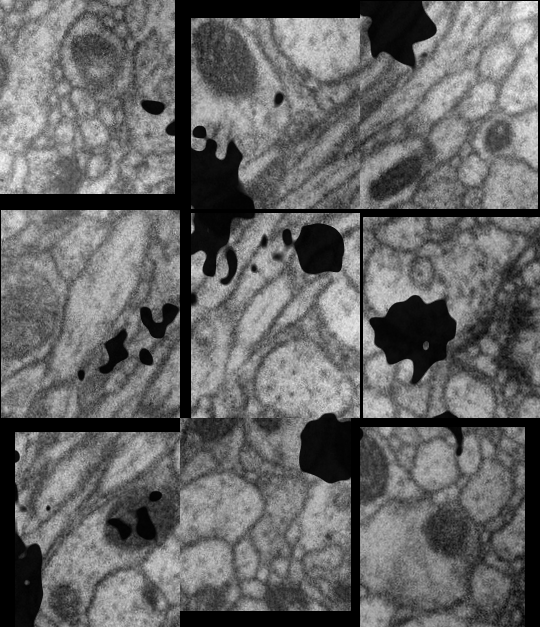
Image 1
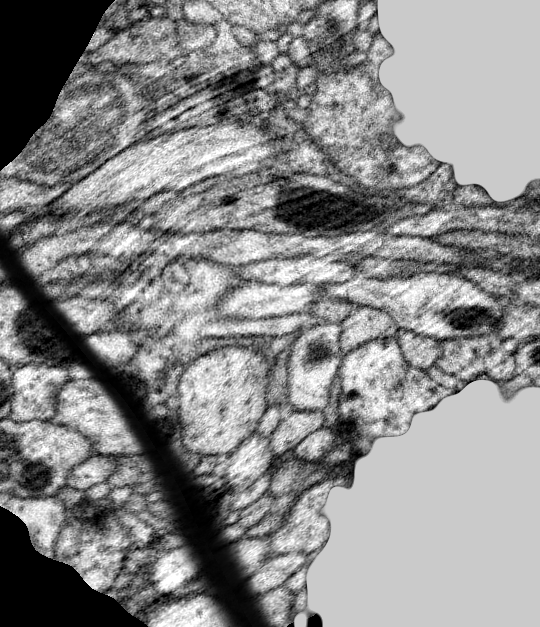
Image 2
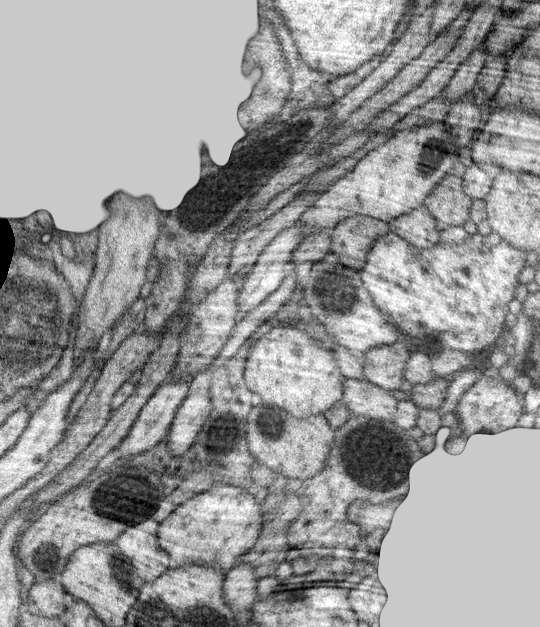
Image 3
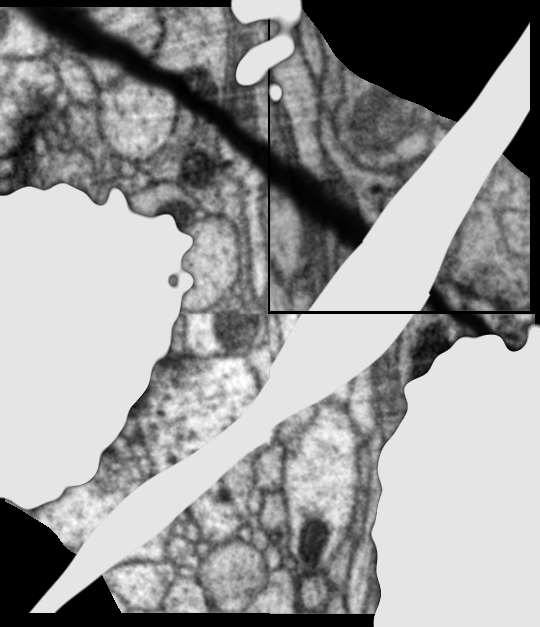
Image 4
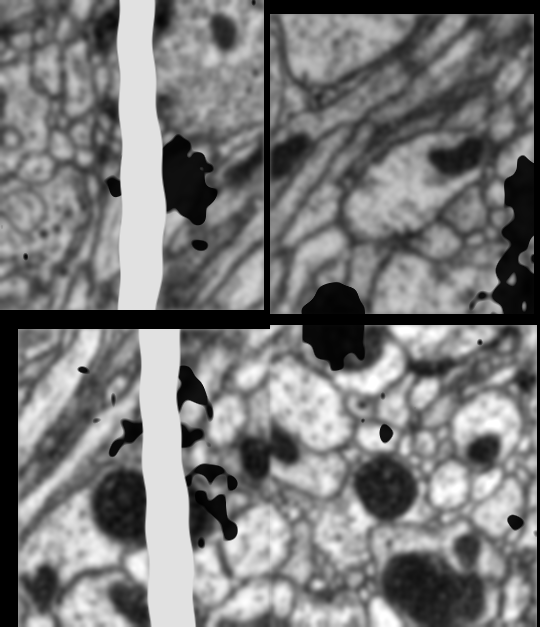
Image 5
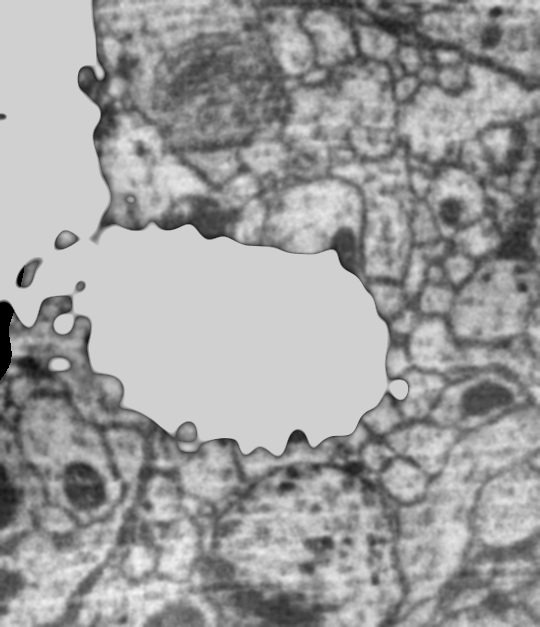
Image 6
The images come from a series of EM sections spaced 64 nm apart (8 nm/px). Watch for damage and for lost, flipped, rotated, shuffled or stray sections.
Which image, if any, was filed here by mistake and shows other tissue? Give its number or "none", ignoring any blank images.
6

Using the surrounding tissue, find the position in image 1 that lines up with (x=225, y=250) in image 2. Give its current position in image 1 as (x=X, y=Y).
(x=222, y=289)

